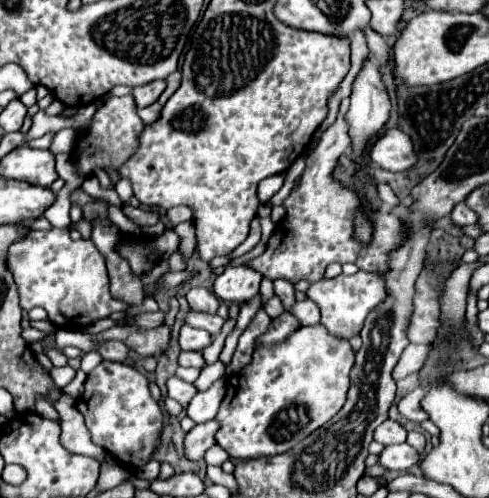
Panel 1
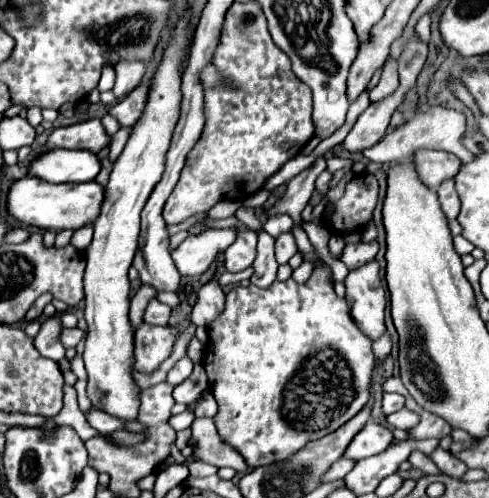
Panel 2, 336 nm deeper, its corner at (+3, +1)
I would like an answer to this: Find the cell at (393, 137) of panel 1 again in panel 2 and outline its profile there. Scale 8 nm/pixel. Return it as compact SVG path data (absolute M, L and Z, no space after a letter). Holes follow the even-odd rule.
M441 150L415 152L411 162L417 168L419 180L431 190L437 190L437 186L443 180L455 176L459 172L459 168L461 168L461 160L455 154L441 152Z

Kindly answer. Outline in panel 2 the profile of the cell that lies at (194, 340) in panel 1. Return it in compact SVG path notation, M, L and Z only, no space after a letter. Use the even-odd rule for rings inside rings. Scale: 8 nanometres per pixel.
M153 298L153 300L149 302L149 306L147 306L147 310L145 310L143 320L145 320L147 324L167 326L167 324L169 324L169 316L171 316L171 308L165 306L165 304L161 304L159 300Z

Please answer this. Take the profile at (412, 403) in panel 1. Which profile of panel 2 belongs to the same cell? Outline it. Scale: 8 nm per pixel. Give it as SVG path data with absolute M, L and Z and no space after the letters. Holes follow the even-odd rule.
M383 394L383 412L393 414L405 406L405 398L401 394Z

